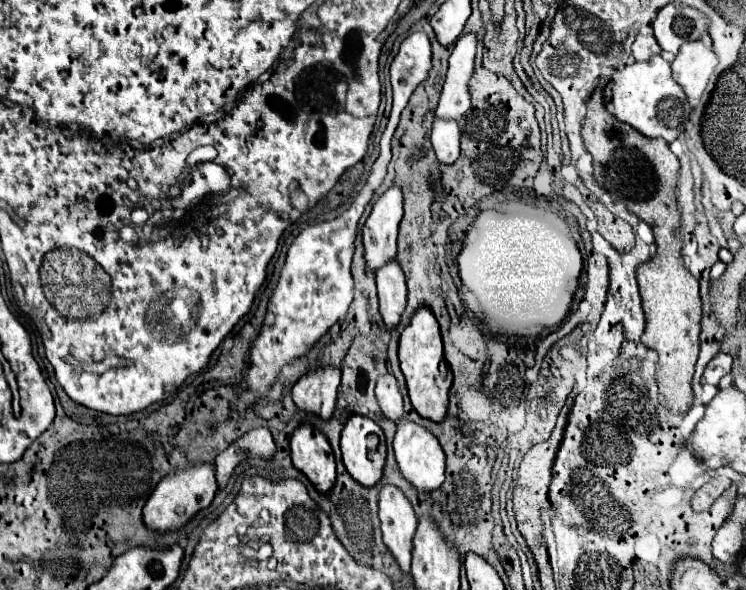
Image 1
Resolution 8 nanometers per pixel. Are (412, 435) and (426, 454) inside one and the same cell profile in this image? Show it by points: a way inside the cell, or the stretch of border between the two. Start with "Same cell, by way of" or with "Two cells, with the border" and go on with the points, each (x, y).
Same cell, by way of (418, 446)

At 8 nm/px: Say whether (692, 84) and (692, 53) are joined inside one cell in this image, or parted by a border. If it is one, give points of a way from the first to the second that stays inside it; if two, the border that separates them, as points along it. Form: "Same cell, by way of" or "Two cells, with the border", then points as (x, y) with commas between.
Same cell, by way of (692, 68)

